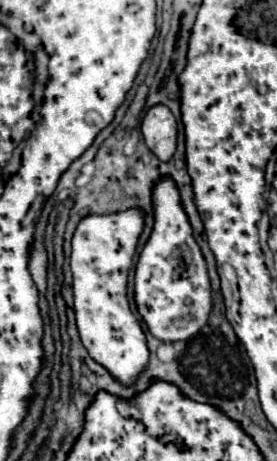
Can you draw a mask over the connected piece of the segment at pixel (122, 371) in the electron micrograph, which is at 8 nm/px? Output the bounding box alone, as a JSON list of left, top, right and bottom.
[70,208,148,386]

